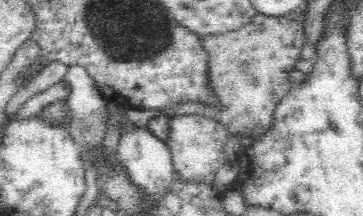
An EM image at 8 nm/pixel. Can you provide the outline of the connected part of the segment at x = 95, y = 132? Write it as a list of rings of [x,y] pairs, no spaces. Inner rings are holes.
[[[82,66],[69,67],[65,80],[71,82],[74,94],[65,102],[67,123],[62,126],[79,148],[99,142],[106,135],[109,101],[94,89],[94,80]]]

